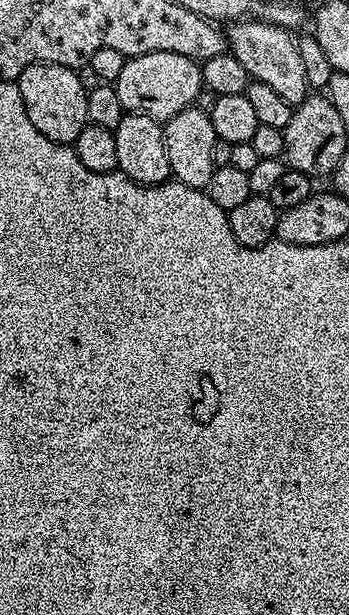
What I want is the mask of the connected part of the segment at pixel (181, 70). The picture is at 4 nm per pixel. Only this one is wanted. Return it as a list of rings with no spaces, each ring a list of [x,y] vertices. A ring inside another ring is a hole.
[[[147,52],[128,58],[122,74],[113,84],[124,110],[145,112],[162,125],[169,115],[190,108],[203,91],[200,64],[191,57],[176,55],[175,52]]]

